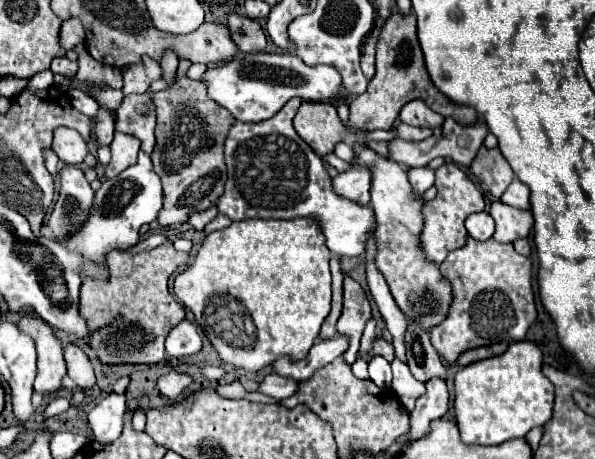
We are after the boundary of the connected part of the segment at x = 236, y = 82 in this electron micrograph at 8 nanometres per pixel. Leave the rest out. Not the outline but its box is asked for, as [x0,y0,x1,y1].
[201,53,355,123]

